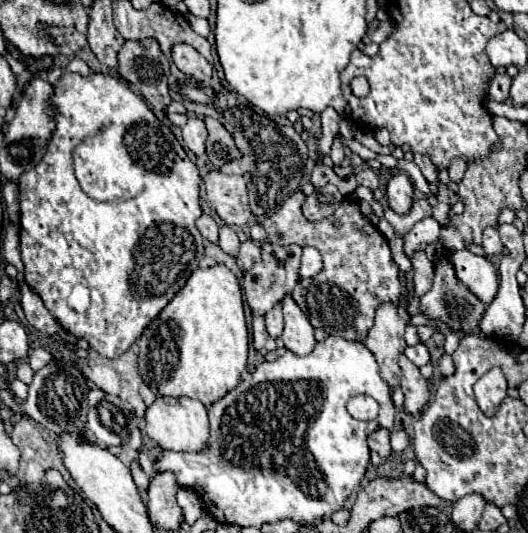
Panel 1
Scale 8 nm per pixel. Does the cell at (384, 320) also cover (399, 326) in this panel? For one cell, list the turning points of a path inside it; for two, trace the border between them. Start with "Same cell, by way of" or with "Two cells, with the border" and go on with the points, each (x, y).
Same cell, by way of (392, 324)

